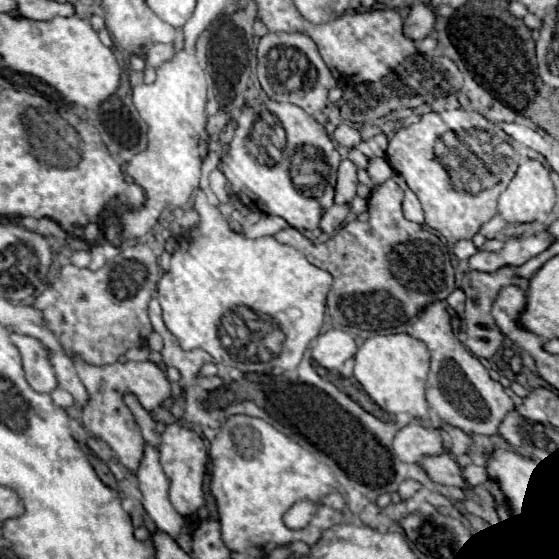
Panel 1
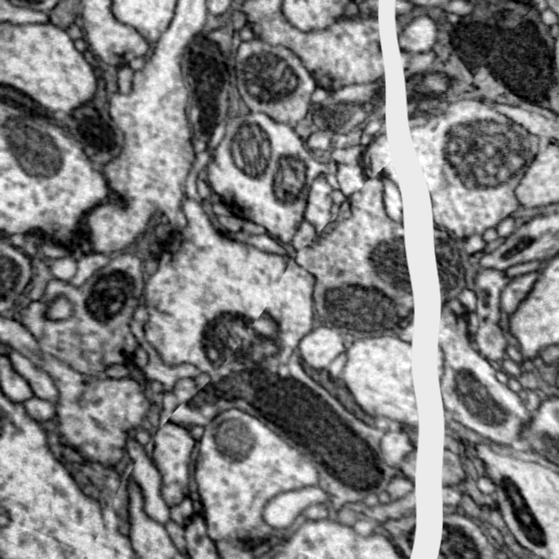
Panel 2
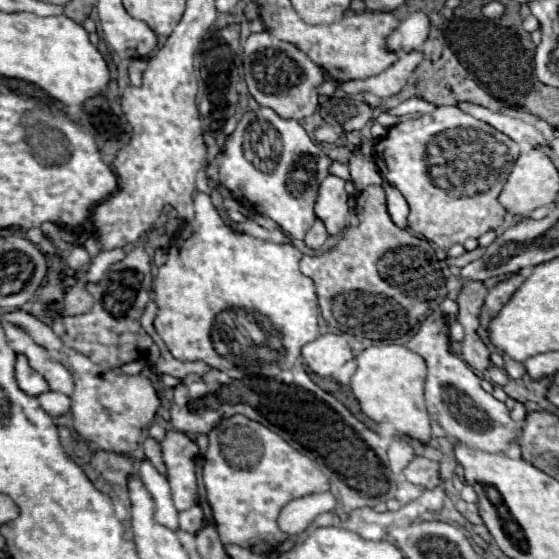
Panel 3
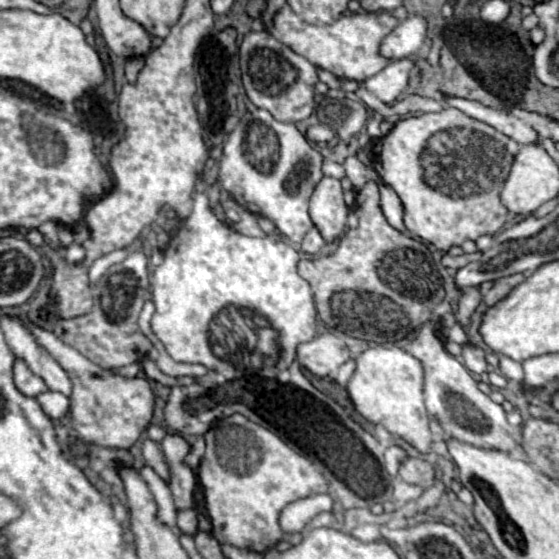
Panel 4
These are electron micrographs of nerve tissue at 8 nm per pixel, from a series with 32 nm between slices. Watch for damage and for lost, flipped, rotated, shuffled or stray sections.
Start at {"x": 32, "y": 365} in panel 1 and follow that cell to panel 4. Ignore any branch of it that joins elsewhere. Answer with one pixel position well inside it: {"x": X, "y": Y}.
{"x": 29, "y": 384}

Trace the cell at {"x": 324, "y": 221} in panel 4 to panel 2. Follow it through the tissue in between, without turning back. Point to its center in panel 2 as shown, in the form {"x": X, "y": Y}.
{"x": 318, "y": 213}

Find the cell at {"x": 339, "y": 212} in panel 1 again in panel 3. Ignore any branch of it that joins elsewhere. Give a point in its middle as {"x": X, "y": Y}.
{"x": 318, "y": 236}

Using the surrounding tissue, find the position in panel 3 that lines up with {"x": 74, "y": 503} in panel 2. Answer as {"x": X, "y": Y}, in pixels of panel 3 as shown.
{"x": 85, "y": 496}

